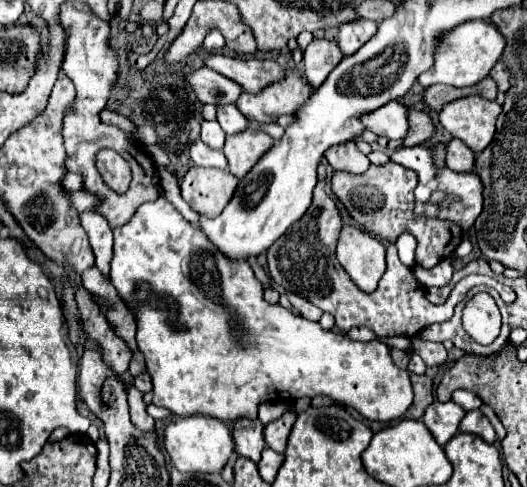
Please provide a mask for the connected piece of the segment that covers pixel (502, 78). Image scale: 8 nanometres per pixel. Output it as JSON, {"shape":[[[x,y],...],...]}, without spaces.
{"shape":[[[499,60],[493,68],[491,68],[491,78],[497,82],[497,86],[499,86],[499,100],[501,100],[501,96],[505,96],[505,92],[509,90],[509,70],[507,70],[507,66]]]}

